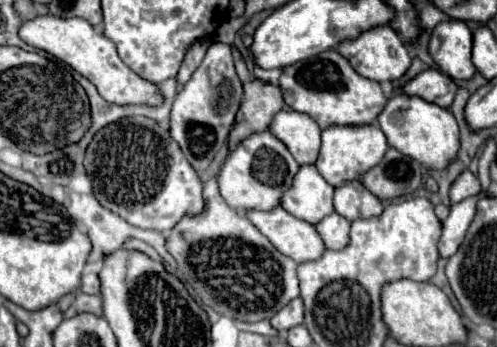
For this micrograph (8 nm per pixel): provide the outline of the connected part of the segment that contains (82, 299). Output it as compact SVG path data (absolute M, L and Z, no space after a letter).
M80 293L80 297L76 297L76 301L64 311L64 317L74 317L76 313L84 313L84 311L102 315L102 297Z

